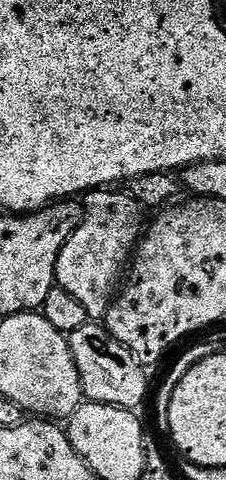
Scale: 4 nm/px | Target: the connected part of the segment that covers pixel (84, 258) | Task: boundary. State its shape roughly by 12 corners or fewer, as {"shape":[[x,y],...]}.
{"shape":[[86,192],[57,285],[105,319],[144,230],[128,192]]}

